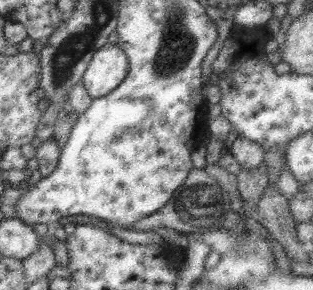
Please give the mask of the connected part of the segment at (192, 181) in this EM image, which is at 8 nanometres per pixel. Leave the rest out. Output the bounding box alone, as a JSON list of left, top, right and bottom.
[122,167,231,234]

